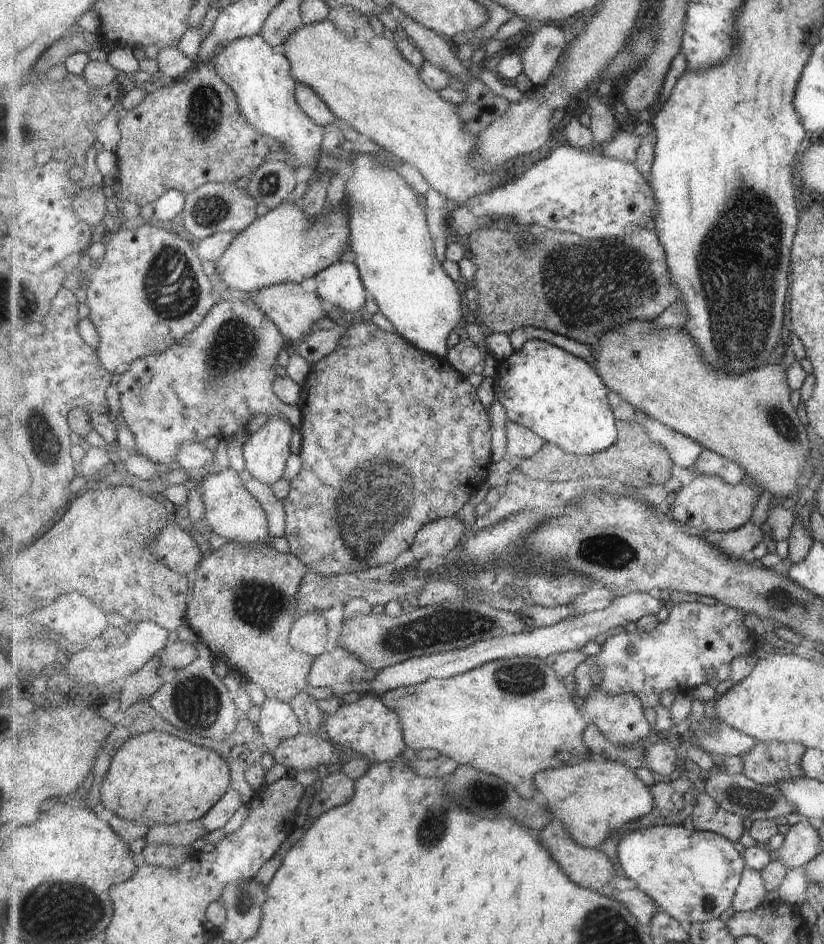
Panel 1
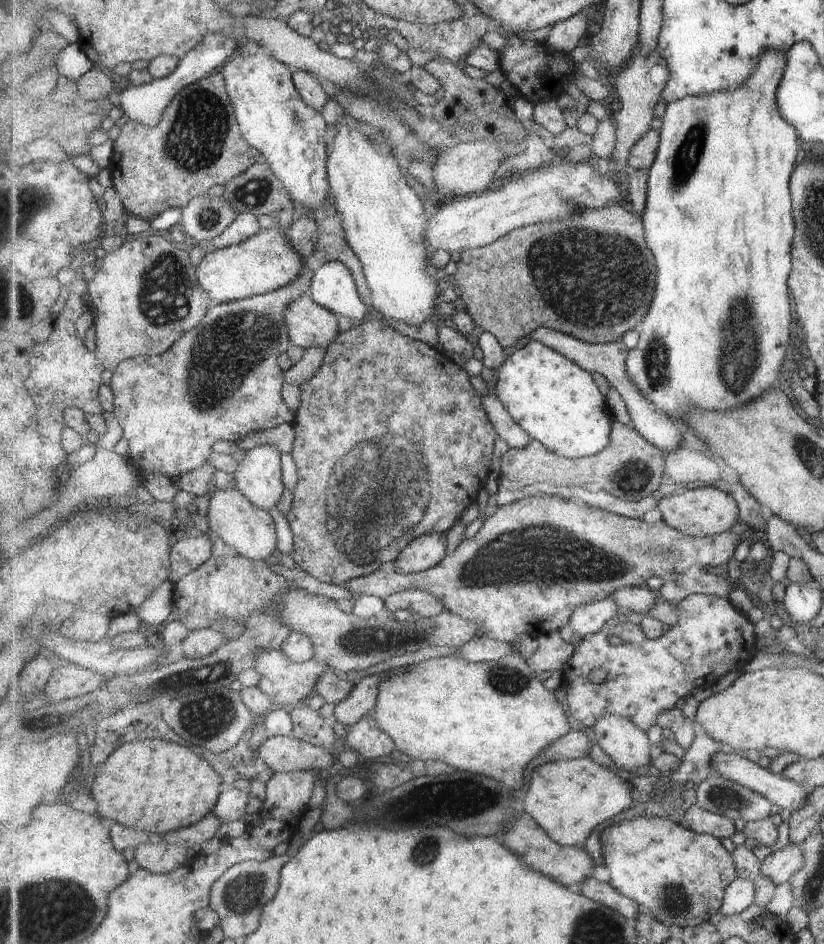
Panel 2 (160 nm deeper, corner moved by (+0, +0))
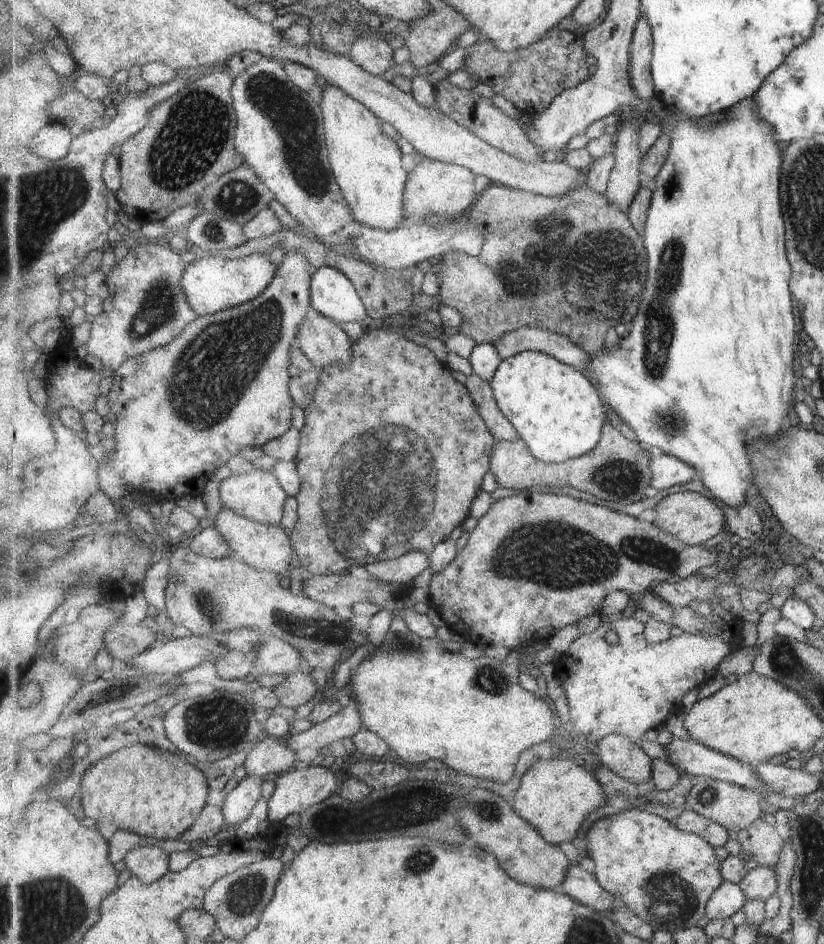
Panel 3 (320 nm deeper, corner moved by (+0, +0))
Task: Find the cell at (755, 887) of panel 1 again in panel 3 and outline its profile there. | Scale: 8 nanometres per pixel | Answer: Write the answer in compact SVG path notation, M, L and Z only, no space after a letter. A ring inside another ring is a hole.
M725 881L706 906L706 917L711 921L731 918L737 910L742 910L747 902L744 890L736 884Z

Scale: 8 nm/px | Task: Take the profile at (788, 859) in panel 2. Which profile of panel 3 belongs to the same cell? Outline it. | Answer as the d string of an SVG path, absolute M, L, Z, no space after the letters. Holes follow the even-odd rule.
M757 866L745 875L739 886L744 890L747 901L765 903L777 892L776 871L769 867Z

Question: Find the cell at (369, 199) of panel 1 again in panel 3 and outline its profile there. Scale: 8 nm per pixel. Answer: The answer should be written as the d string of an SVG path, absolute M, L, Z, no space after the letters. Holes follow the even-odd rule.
M326 84L323 90L318 91L317 100L324 114L326 143L335 178L354 217L361 224L392 231L403 220L402 198L410 173L403 166L404 154L399 150L396 140L383 132L381 119L370 108L337 85Z

